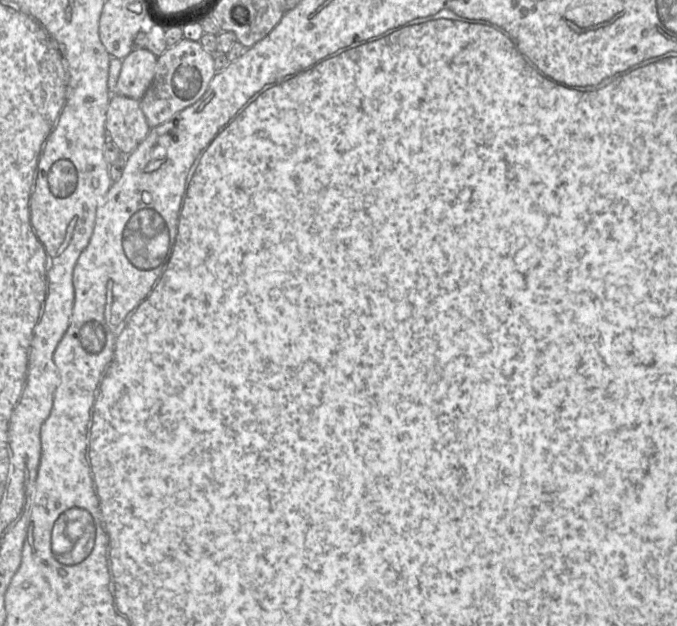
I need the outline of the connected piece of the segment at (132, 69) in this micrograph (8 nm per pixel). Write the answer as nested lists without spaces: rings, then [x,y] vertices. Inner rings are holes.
[[[146,48],[132,50],[122,59],[116,94],[140,101],[154,78],[157,59]]]

